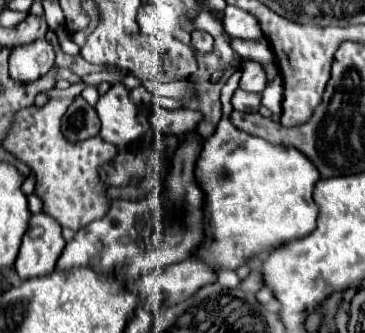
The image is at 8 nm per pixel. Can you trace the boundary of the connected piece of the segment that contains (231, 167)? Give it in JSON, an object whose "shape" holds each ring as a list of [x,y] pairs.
{"shape":[[[239,68],[222,88],[222,108],[224,108],[222,120],[216,132],[204,142],[194,170],[196,182],[204,192],[204,212],[208,214],[208,226],[206,226],[208,242],[204,242],[204,246],[200,246],[200,250],[196,250],[192,258],[204,258],[204,262],[212,262],[212,266],[220,266],[220,270],[236,270],[248,260],[258,258],[264,252],[272,252],[276,246],[282,246],[284,242],[304,238],[308,232],[316,228],[316,216],[318,216],[318,208],[312,200],[312,188],[320,178],[316,166],[312,166],[312,162],[300,150],[292,146],[278,146],[262,138],[256,138],[252,134],[244,134],[242,130],[236,130],[228,120],[232,108],[230,98],[238,88],[241,74],[242,68]]]}

